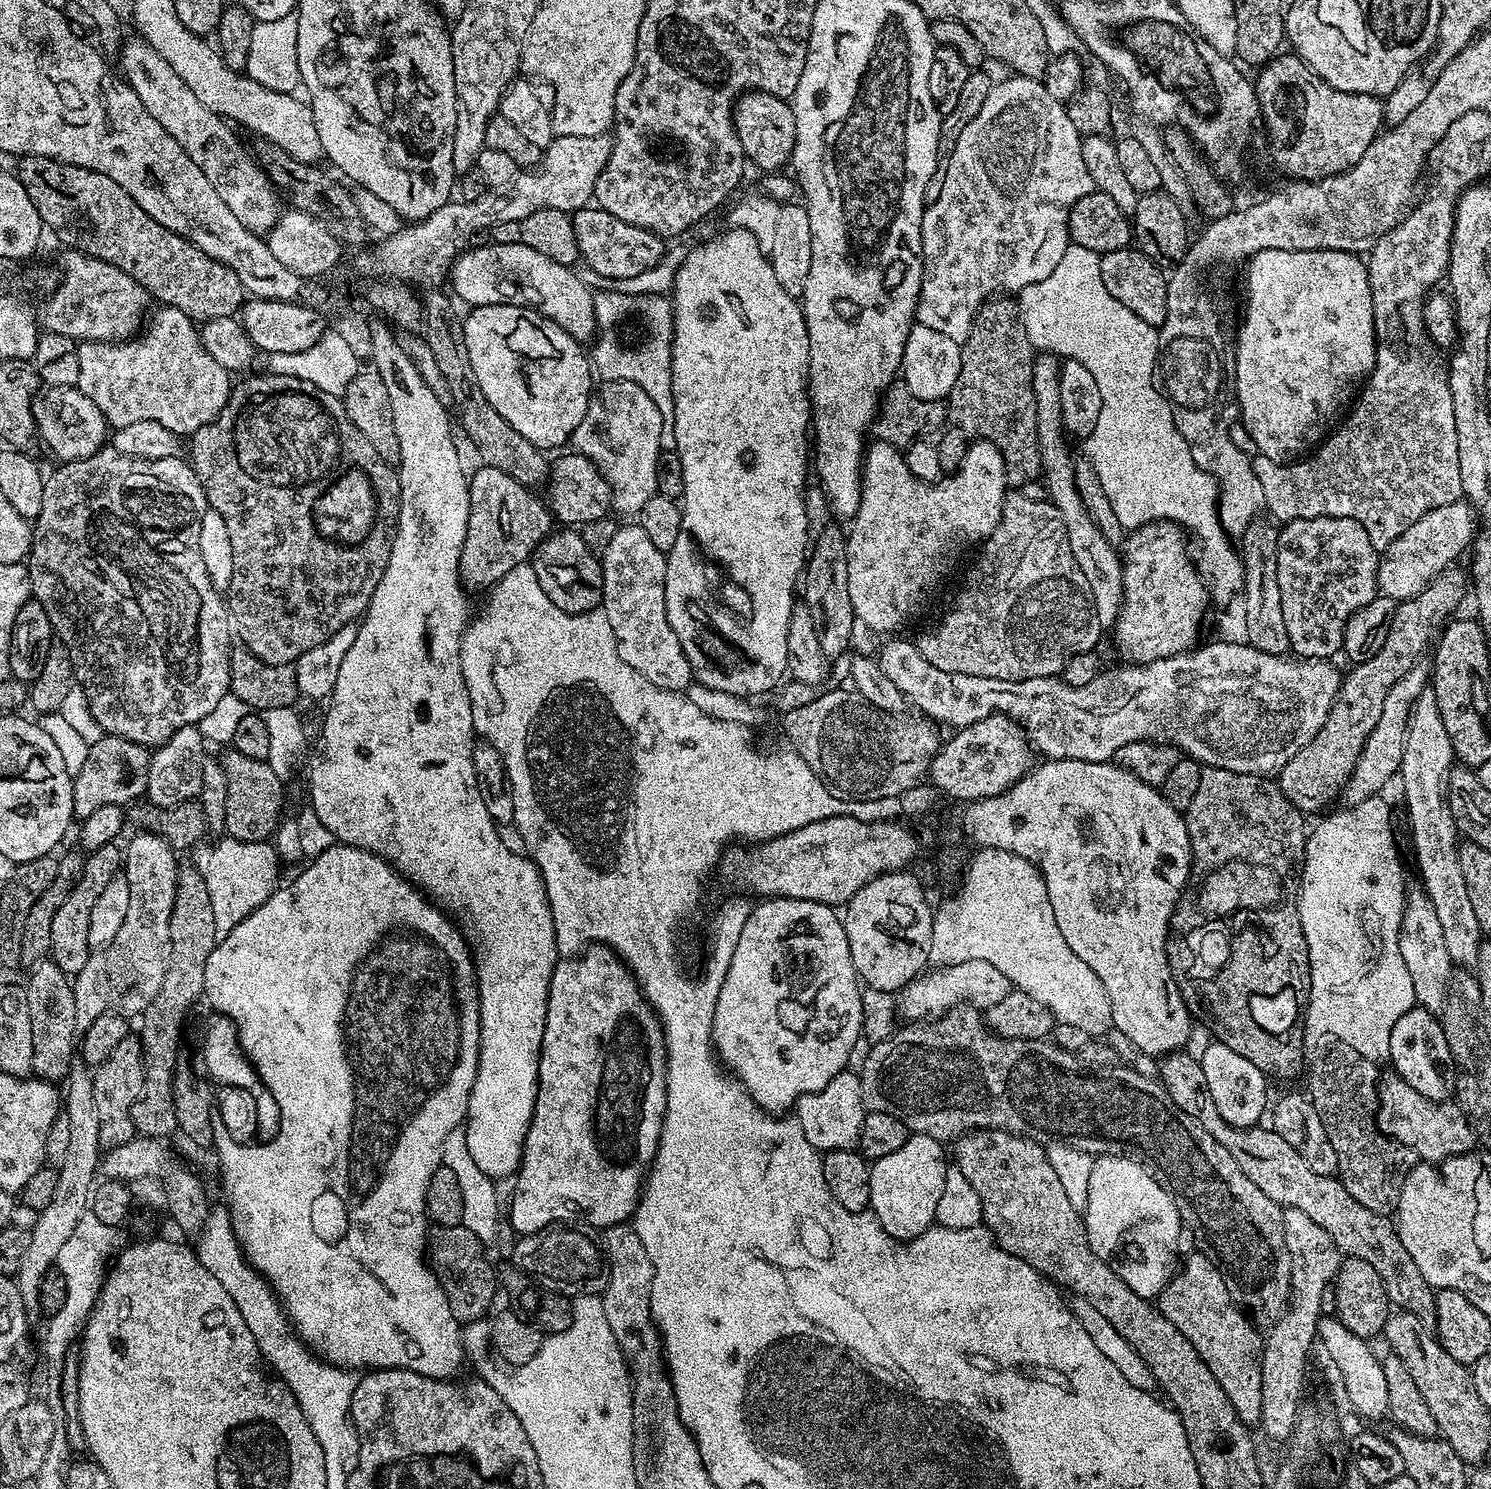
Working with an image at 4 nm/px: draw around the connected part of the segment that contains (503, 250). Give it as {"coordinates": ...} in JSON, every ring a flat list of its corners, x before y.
{"coordinates":[[487,242,481,248,469,247,456,257,450,269,451,291,468,303,481,308,491,304,513,304,532,308,550,318,566,334,581,342,590,341,597,335,593,289,569,265,560,264,538,250,521,244]]}

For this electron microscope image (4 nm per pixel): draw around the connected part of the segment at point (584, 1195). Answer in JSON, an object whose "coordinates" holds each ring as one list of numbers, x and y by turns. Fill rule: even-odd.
{"coordinates":[[600,944,589,947,579,958,564,958,557,963,552,972,552,981,548,987,548,1009,546,1026,542,1038,542,1050,538,1062,538,1094,534,1102,534,1114,526,1130,526,1142,522,1150,520,1166,514,1173,516,1189,512,1192,512,1201,506,1204,506,1220,512,1225,513,1233,529,1236,543,1228,551,1228,561,1222,580,1222,585,1220,597,1230,603,1230,615,1224,625,1223,635,1213,640,1203,642,1185,646,1173,656,1157,657,1144,660,1141,662,1122,666,1114,666,1066,668,1051,664,1045,664,1028,652,1005,645,999,632,971,611,948]]}

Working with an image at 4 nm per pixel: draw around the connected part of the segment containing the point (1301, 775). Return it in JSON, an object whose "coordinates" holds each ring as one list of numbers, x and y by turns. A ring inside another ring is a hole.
{"coordinates":[[1453,566,1445,572,1439,572,1428,585,1414,598,1401,600,1394,610,1394,622,1390,622,1390,634,1386,634,1386,642,1374,658,1355,665,1352,673,1343,677,1340,686,1341,699,1332,705,1326,722,1322,722,1322,730,1314,734,1314,738,1278,774,1278,783,1282,794,1290,798,1290,802,1305,814,1320,812,1331,806,1343,793,1349,778,1354,774,1358,758,1364,749,1366,738,1378,726,1378,718,1382,718,1382,706,1386,703,1386,694,1402,679,1406,673,1421,663,1424,651,1437,639,1438,630,1443,629,1452,612,1464,600,1464,591,1469,591,1470,576,1467,571,1459,572]]}

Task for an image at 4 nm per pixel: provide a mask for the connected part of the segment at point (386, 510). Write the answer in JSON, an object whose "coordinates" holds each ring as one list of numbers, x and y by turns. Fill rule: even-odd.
{"coordinates":[[263,374,264,376,252,376,249,380,244,380,233,387,232,393,228,396,226,406,222,406,222,410,214,417,206,426,199,428,197,432,191,433,190,441,192,440,192,456,190,455,190,463,192,469,196,472,196,476,200,479,201,484,205,486,211,486,212,483,216,483,216,496,214,492,214,504,217,509,229,510,228,508,236,508,231,513,230,511,225,515,224,521,226,522,226,530,230,530,230,550,234,554,234,574,230,574,230,582,226,589,226,607,230,613,231,619,240,627,240,636,242,639,243,647,250,649,258,659,267,664,292,664,302,654,306,654,306,650,314,650,314,646,322,646,322,642,326,642,334,634,338,634,338,630,342,630,342,626,359,621,363,617,364,612,368,608,370,598,374,594,374,590,378,586,378,582,382,582,382,574,386,570,386,562,390,562,390,550,392,549,392,543,396,537,396,523,400,517,400,478,397,469,393,467,389,461,384,460,378,454,378,450,374,450,374,446,370,446,370,441,363,436,362,430,358,430,358,426,354,426,354,422,350,422,350,418,346,414,344,409,344,401,339,396,334,394,326,394,326,390,318,390,318,386,314,386,310,382,302,382,298,378,293,376,273,376,271,374],[280,540,284,540,284,556,288,556,290,560,294,560,294,568,274,568,274,554,280,554,278,552,278,546,276,546,276,552,274,552,274,544,278,544],[304,556,304,562,312,560,308,568,300,568,300,558]]}

